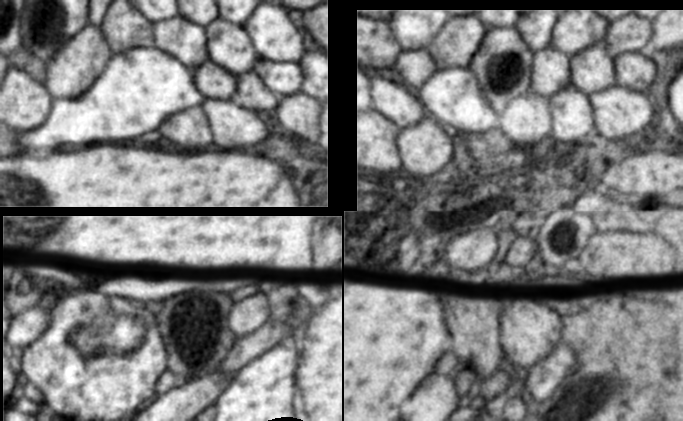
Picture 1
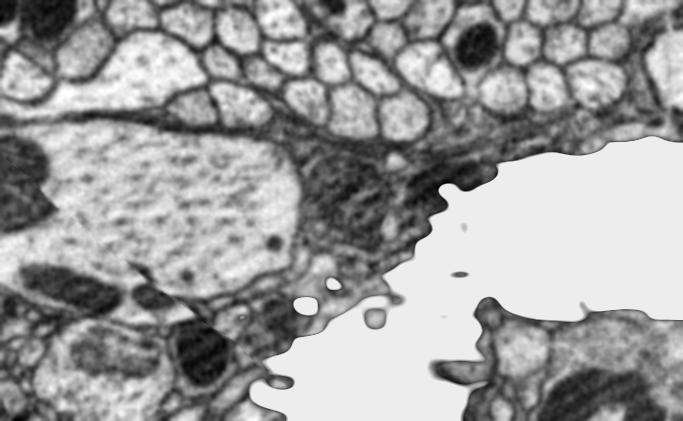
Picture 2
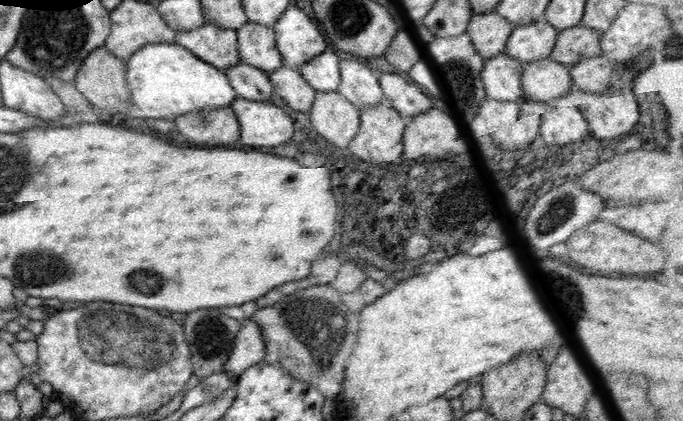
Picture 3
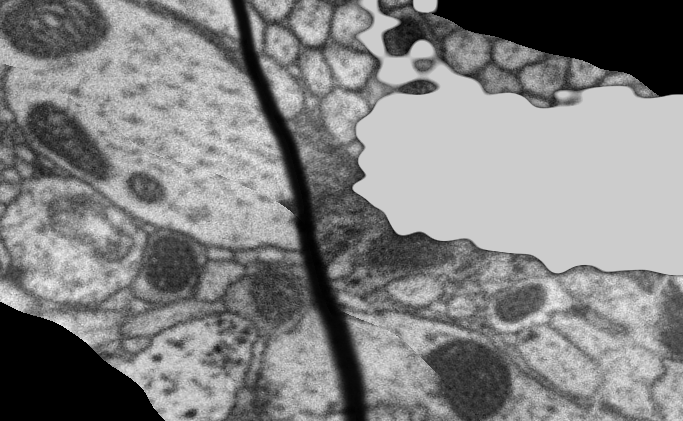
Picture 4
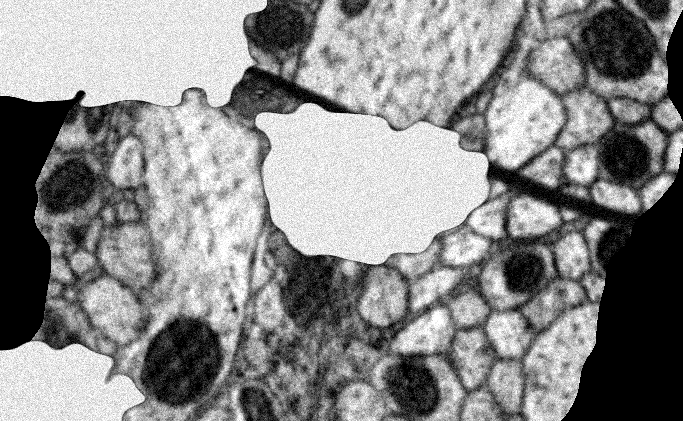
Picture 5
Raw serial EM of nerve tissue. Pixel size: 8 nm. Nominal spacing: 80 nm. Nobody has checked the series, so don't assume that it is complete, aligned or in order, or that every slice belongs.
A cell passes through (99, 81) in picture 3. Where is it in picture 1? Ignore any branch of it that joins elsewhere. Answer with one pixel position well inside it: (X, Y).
(71, 71)

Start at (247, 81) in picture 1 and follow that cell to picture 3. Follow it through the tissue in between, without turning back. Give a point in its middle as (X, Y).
(288, 86)

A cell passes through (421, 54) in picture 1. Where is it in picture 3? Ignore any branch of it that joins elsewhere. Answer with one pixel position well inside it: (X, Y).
(404, 51)

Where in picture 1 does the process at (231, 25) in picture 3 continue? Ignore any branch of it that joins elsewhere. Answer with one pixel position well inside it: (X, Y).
(196, 2)

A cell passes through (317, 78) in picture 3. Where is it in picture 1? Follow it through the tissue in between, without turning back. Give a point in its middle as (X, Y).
(281, 78)

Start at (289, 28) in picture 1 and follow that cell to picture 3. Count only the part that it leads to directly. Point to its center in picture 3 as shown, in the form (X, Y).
(299, 40)

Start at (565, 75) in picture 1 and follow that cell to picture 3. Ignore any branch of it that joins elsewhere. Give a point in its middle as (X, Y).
(502, 77)

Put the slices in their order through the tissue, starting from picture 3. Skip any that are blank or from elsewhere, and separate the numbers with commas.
3, 5, 4, 2, 1

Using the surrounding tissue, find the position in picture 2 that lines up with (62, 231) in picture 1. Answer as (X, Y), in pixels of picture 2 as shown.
(50, 186)

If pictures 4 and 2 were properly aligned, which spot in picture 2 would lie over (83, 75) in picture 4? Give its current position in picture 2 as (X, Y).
(62, 227)

